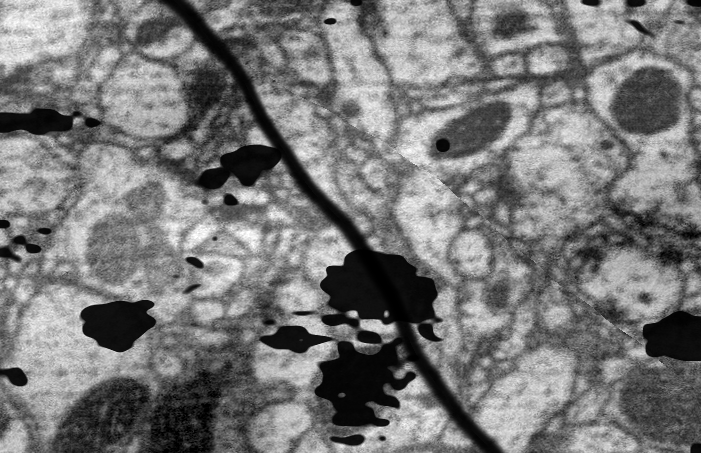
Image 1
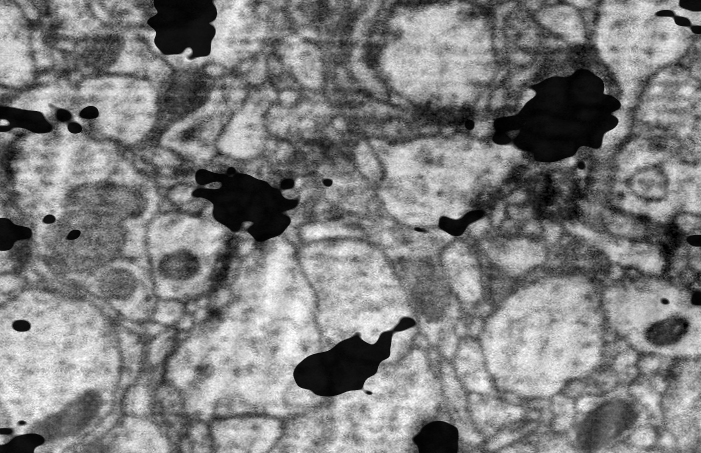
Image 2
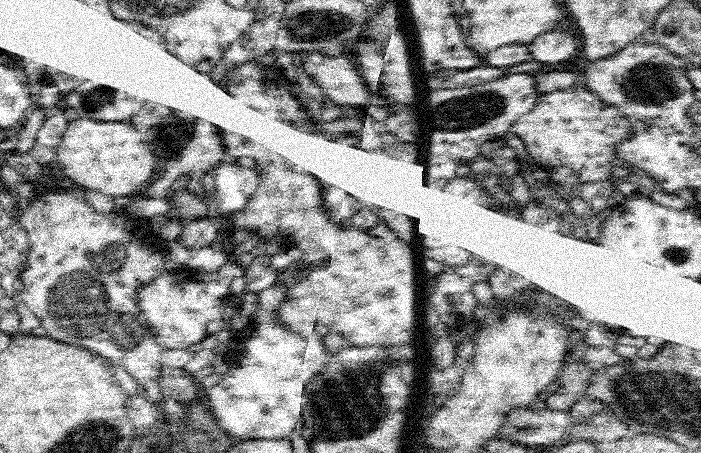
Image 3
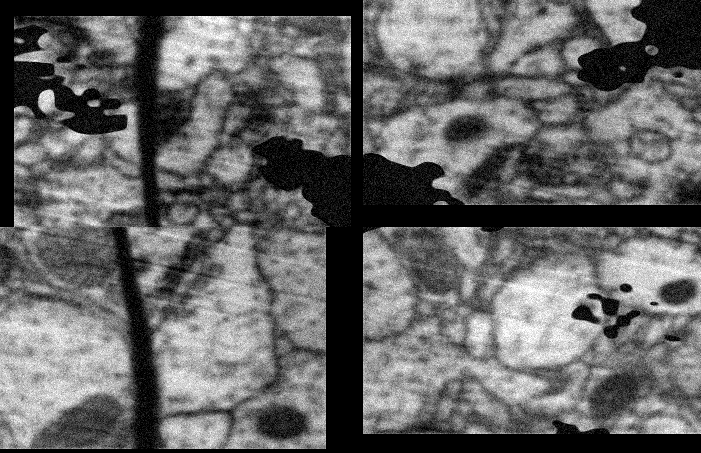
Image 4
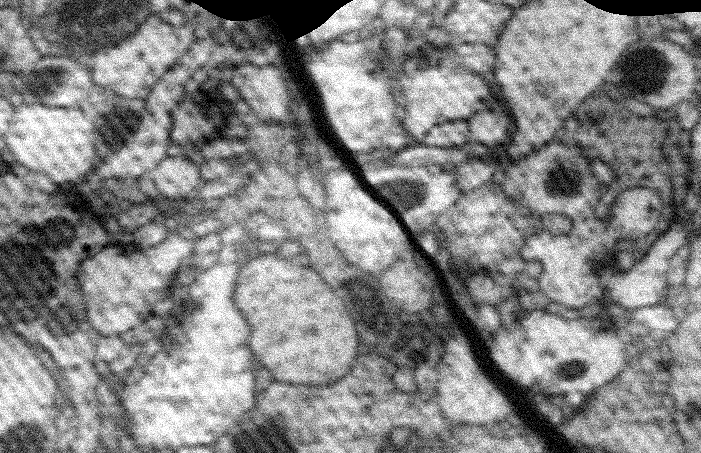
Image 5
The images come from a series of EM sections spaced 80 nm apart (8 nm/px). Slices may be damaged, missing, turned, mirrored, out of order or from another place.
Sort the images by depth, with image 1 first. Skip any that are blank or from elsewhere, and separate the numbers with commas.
1, 3, 5, 4, 2

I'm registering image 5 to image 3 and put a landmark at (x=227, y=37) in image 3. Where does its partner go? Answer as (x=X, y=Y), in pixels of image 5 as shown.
(x=162, y=58)

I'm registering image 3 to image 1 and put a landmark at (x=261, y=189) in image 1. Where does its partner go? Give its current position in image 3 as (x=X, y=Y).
(x=221, y=254)

